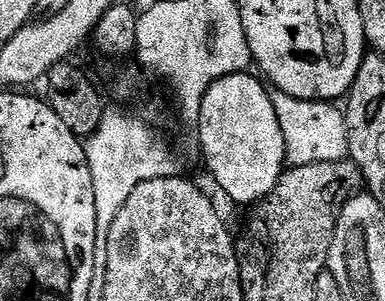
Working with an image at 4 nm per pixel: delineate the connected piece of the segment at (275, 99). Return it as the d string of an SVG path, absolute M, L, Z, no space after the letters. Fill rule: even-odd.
M276 90L270 91L269 96L286 143L285 158L292 167L311 166L315 162L339 162L348 157L347 122L344 111L336 103L291 98L291 94Z

